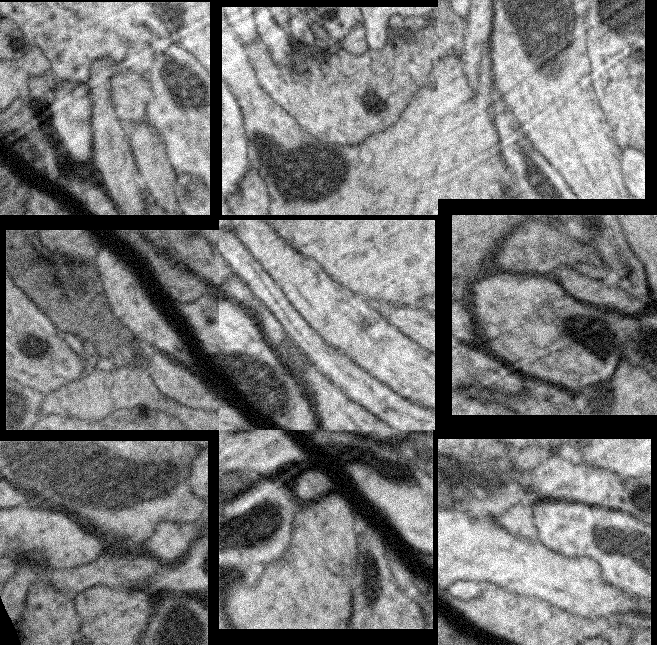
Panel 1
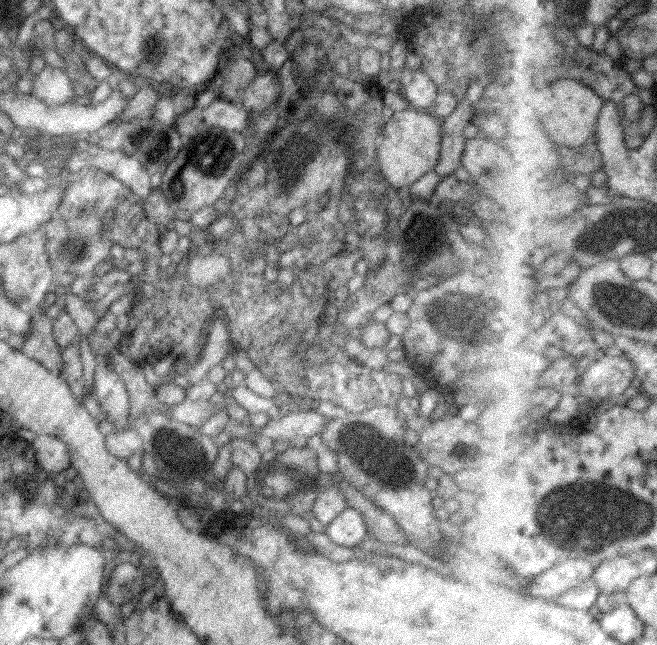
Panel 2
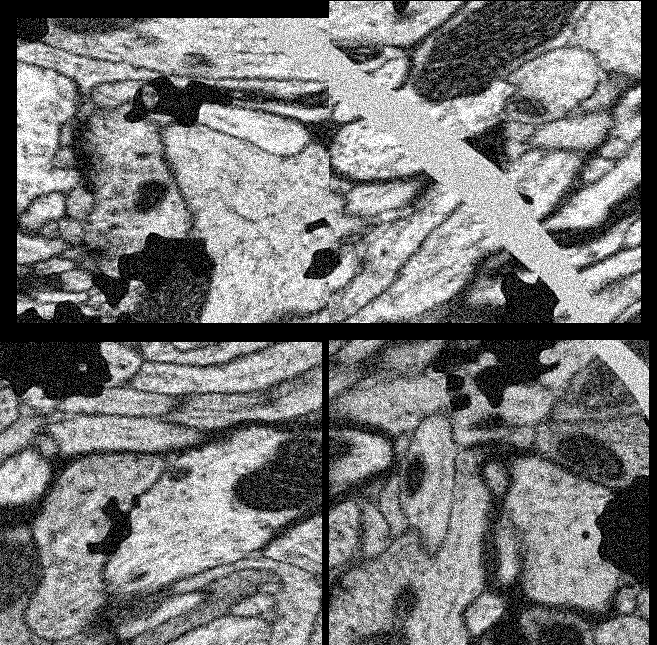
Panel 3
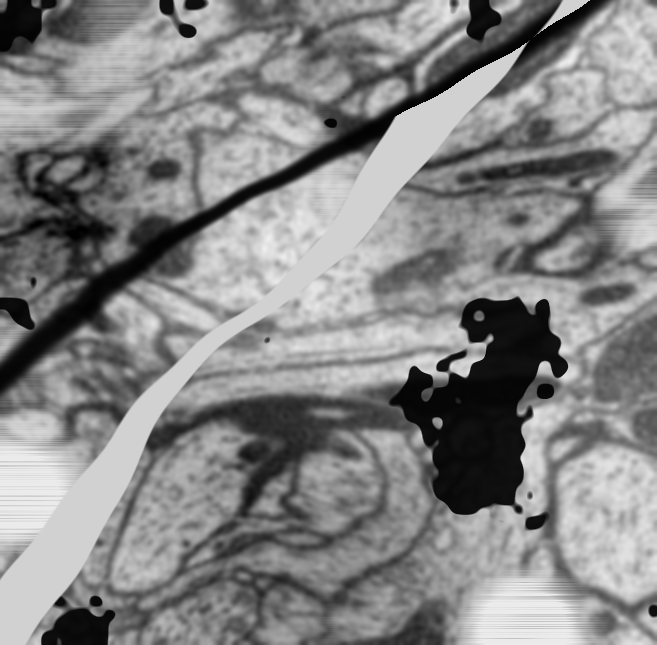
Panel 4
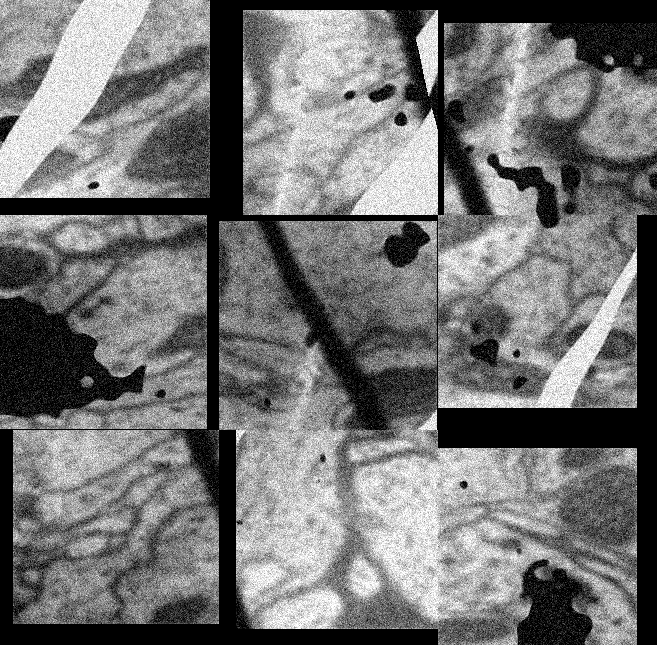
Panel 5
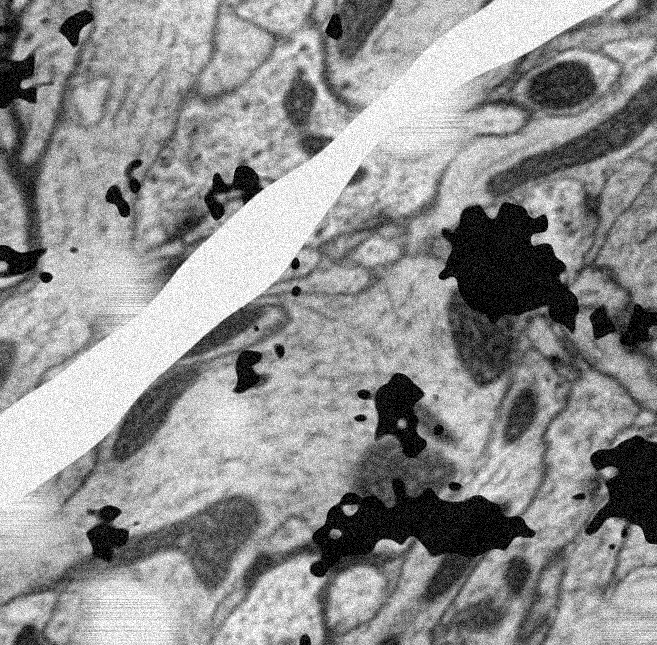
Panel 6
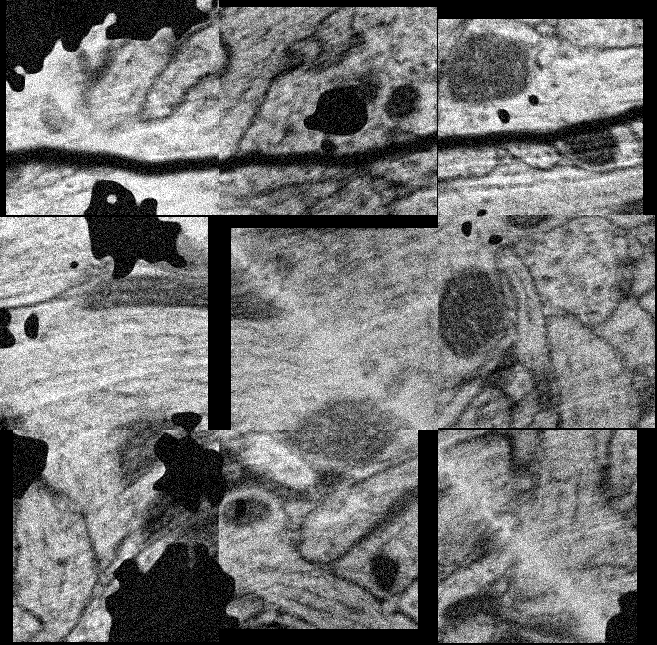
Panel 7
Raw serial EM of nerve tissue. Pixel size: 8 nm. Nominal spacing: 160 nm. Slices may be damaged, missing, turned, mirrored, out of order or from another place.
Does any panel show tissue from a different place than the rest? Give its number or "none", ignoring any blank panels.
2

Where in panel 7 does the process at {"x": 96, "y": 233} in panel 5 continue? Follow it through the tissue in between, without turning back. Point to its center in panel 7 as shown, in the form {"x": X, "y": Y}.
{"x": 536, "y": 151}

